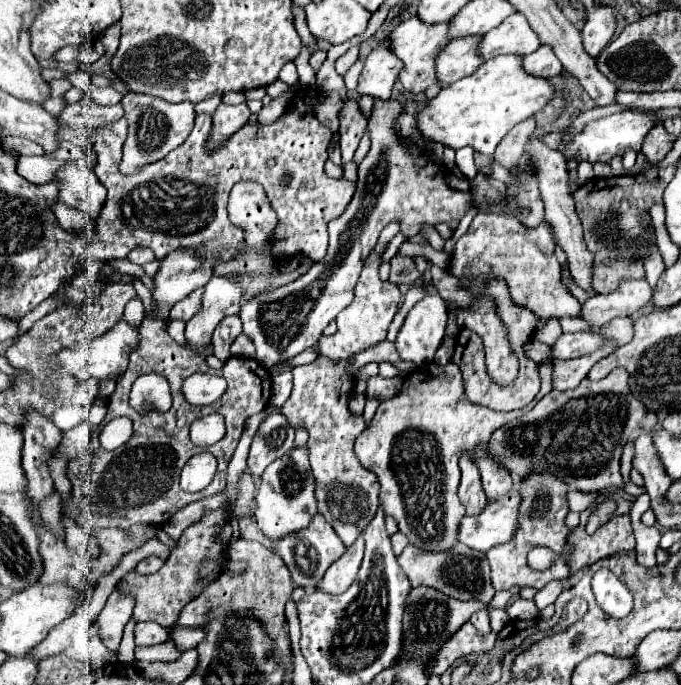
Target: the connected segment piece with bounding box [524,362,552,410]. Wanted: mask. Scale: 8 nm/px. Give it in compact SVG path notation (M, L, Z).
M544 362L544 364L538 364L538 372L540 372L540 380L542 380L542 388L538 392L538 396L524 408L524 410L530 410L542 396L546 396L550 390L552 390L552 364L550 362Z

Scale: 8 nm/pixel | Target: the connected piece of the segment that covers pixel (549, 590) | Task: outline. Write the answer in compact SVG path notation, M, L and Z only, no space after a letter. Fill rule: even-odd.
M550 582L550 584L546 584L542 590L538 590L538 594L536 594L536 598L534 598L534 602L536 602L536 606L540 608L540 610L544 610L546 606L550 606L550 604L554 604L554 600L562 594L562 590L564 590L564 584L562 582Z

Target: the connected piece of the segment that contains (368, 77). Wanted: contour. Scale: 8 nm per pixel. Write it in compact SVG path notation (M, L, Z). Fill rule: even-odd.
M386 46L374 48L358 78L358 94L372 96L376 100L390 100L390 92L400 70L402 62L394 58L392 50L386 50Z

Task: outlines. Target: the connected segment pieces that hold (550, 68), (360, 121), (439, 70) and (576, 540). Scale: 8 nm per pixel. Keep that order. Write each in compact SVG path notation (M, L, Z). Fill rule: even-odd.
M542 46L538 48L534 54L528 54L522 60L522 68L526 68L526 72L530 76L540 76L540 78L552 78L558 76L562 70L562 64L558 62L558 58L554 56L554 52L550 50L550 46Z
M346 100L346 108L340 112L340 152L342 152L342 164L350 162L362 134L366 132L366 118L358 108L356 100Z
M468 36L448 42L436 58L436 78L440 84L452 84L472 74L482 64L482 58L476 52L480 40L482 36Z
M624 514L610 518L592 536L578 526L570 534L570 546L574 546L574 552L570 554L570 572L586 568L612 554L632 552L636 548L636 540L630 526L630 516Z

